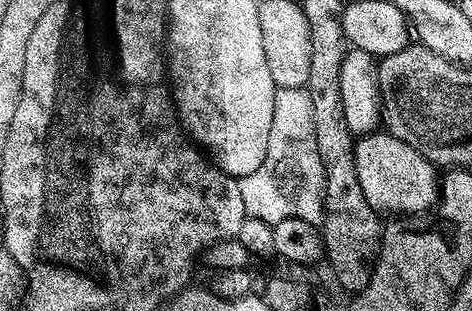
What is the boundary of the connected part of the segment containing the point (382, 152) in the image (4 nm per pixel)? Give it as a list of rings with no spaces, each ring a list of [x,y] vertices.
[[[375,131],[363,133],[355,140],[354,158],[356,159],[356,179],[360,179],[364,199],[368,199],[370,206],[378,210],[379,214],[386,215],[386,212],[390,212],[394,213],[390,215],[422,215],[435,208],[440,196],[440,177],[434,162],[428,160],[418,149],[396,139],[391,133]]]

